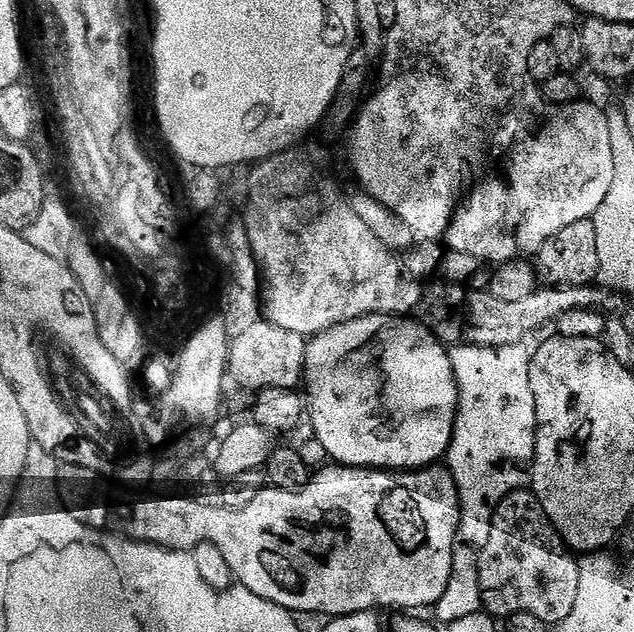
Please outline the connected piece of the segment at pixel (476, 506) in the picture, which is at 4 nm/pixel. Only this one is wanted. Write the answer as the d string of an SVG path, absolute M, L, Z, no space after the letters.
M511 344L505 348L485 348L483 346L460 346L456 353L451 353L450 356L450 372L454 377L454 384L460 387L460 400L458 396L458 411L454 416L454 427L452 429L452 439L448 446L448 450L452 453L452 460L446 464L447 471L452 472L452 476L456 479L456 488L460 491L460 498L458 497L458 536L465 545L471 546L473 544L476 550L483 548L486 538L492 529L492 517L494 515L494 508L501 503L516 487L520 484L520 472L516 469L516 463L519 460L527 461L530 453L534 448L534 413L532 410L532 395L530 394L530 378L528 377L528 361L530 359L529 353L523 352L523 347L520 344Z

